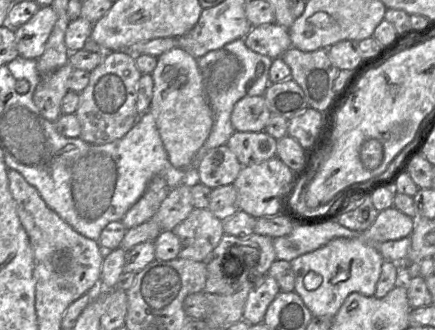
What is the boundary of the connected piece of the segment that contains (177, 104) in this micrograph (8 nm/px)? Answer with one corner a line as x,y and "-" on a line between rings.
175,47
159,57
151,73
153,94
149,107
173,167
187,170
194,165
197,152
205,143
213,126
213,113
208,103
197,59

